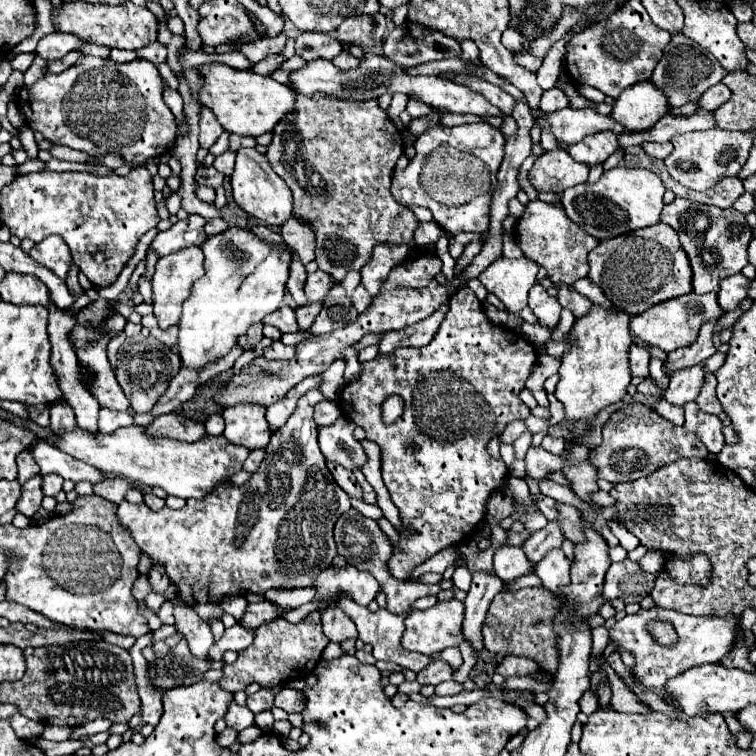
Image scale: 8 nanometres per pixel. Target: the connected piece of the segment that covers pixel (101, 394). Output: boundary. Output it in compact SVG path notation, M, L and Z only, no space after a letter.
M96 299L96 301L90 301L84 309L78 311L78 315L74 317L76 319L76 325L74 329L68 333L68 339L72 341L74 349L76 349L76 355L78 355L78 363L80 363L80 369L90 377L88 383L86 383L86 389L88 393L100 403L102 409L114 409L114 411L126 411L130 407L122 387L118 385L116 377L114 377L114 369L108 361L108 343L112 339L112 335L108 331L102 331L100 327L104 325L104 321L114 315L118 309L112 301L108 299Z

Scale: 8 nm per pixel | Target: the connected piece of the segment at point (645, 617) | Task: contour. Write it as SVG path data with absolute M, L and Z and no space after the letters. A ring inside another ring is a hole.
M640 609L636 615L626 615L622 621L616 621L614 627L610 627L610 643L614 643L616 651L624 649L634 657L634 665L630 667L630 673L636 683L640 683L646 691L656 693L664 699L666 695L666 683L668 679L684 673L690 667L704 665L704 663L720 663L732 649L736 647L736 633L738 633L738 617L736 615L724 615L724 617L694 617L684 615L672 609ZM650 619L664 619L670 621L676 627L678 643L668 649L660 647L650 633L646 631L646 623Z

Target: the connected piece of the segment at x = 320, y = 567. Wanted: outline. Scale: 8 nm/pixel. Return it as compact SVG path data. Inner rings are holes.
M310 389L298 399L294 413L288 423L274 431L270 443L266 445L266 457L252 479L240 487L224 485L212 491L208 499L188 499L182 509L160 509L152 511L148 505L132 505L122 501L118 505L118 517L122 525L128 527L136 543L144 553L152 557L152 563L166 565L170 581L178 587L178 595L186 607L194 609L202 621L210 625L212 619L222 617L222 599L226 595L246 595L260 593L268 589L290 587L300 589L314 583L314 579L332 565L336 557L336 543L332 537L334 523L338 515L348 511L350 497L338 487L328 473L326 457L318 447L318 425L314 423L314 405L326 397Z

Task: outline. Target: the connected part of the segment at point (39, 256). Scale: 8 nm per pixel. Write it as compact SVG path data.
M50 235L44 241L36 243L34 249L30 251L30 257L40 265L48 267L50 271L54 271L56 275L60 275L60 279L66 279L74 263L68 245L64 243L64 239L60 239L60 235Z

